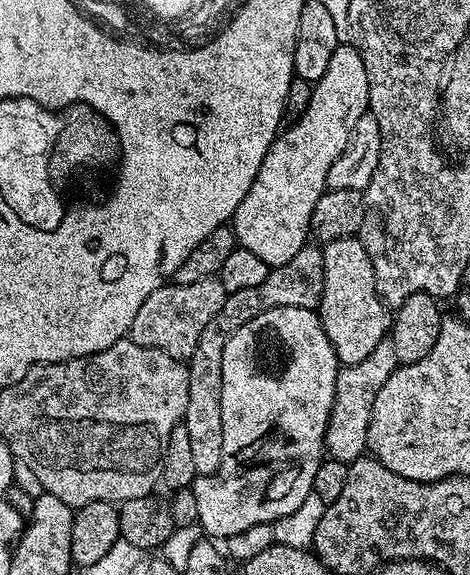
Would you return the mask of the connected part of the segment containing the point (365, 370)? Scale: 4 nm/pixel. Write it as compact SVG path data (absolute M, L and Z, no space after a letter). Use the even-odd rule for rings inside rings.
M376 359L372 364L356 363L353 367L344 367L337 373L336 400L331 400L328 424L324 430L324 450L327 458L351 465L365 452L371 406L382 385L386 385L388 380L388 375L383 371L383 361Z

